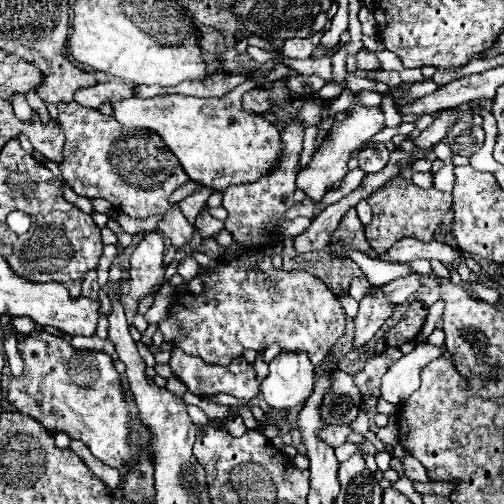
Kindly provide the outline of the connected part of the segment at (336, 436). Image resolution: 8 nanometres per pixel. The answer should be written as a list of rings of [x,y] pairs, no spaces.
[[[329,426],[329,428],[325,428],[325,432],[321,432],[321,436],[325,436],[325,440],[329,440],[329,444],[333,448],[337,448],[347,440],[347,436],[351,432],[353,432],[351,426]]]

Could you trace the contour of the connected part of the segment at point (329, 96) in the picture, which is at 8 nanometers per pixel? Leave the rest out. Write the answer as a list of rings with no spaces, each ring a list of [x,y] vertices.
[[[334,82],[326,83],[325,86],[316,94],[317,99],[331,101],[336,99],[341,94],[343,86],[335,84]]]

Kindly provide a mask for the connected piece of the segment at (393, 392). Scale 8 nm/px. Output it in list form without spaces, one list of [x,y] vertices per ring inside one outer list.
[[[419,344],[411,354],[397,360],[381,380],[381,398],[401,406],[417,390],[421,368],[429,364],[429,360],[435,360],[441,354],[443,348]]]

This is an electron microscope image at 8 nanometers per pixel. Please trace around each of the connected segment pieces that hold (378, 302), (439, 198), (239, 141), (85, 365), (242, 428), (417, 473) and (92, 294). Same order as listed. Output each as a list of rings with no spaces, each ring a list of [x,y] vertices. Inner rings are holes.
[[[379,286],[371,288],[359,302],[359,314],[355,316],[355,348],[365,346],[383,322],[393,316],[393,310],[395,304],[389,302],[389,296],[385,296],[383,290]]]
[[[395,176],[385,186],[377,188],[367,198],[367,204],[373,210],[373,220],[371,224],[365,226],[365,238],[377,254],[385,254],[397,240],[405,236],[413,236],[419,240],[431,240],[435,230],[441,224],[441,218],[451,208],[451,194],[439,192],[435,188],[423,190],[415,186],[411,180],[405,180],[403,176]]]
[[[247,80],[223,98],[165,94],[155,98],[131,96],[109,104],[113,106],[113,118],[119,124],[157,132],[191,180],[215,190],[225,190],[229,184],[247,184],[265,176],[281,156],[279,130],[261,116],[249,114],[241,104],[241,96],[260,85],[255,80]]]
[[[41,330],[39,334],[33,332],[25,342],[19,344],[19,352],[25,358],[25,372],[21,378],[13,378],[9,384],[7,400],[23,414],[31,414],[37,418],[49,432],[65,432],[73,440],[81,440],[95,458],[105,462],[107,466],[121,468],[133,458],[133,450],[129,444],[131,436],[131,412],[129,402],[125,398],[125,390],[121,378],[113,366],[109,354],[103,352],[89,352],[73,348],[63,336],[51,334]]]
[[[231,416],[229,418],[229,424],[225,424],[225,430],[231,432],[233,436],[241,436],[247,432],[247,426],[243,424],[243,418],[241,416]]]
[[[407,456],[405,460],[403,460],[403,474],[407,476],[407,478],[411,478],[413,482],[429,482],[429,476],[427,476],[427,470],[423,468],[423,464],[417,460],[417,458],[413,458],[413,456]]]
[[[95,270],[87,272],[87,276],[83,280],[83,292],[81,294],[87,298],[93,298],[93,300],[99,298],[99,284],[97,284],[97,272]]]

